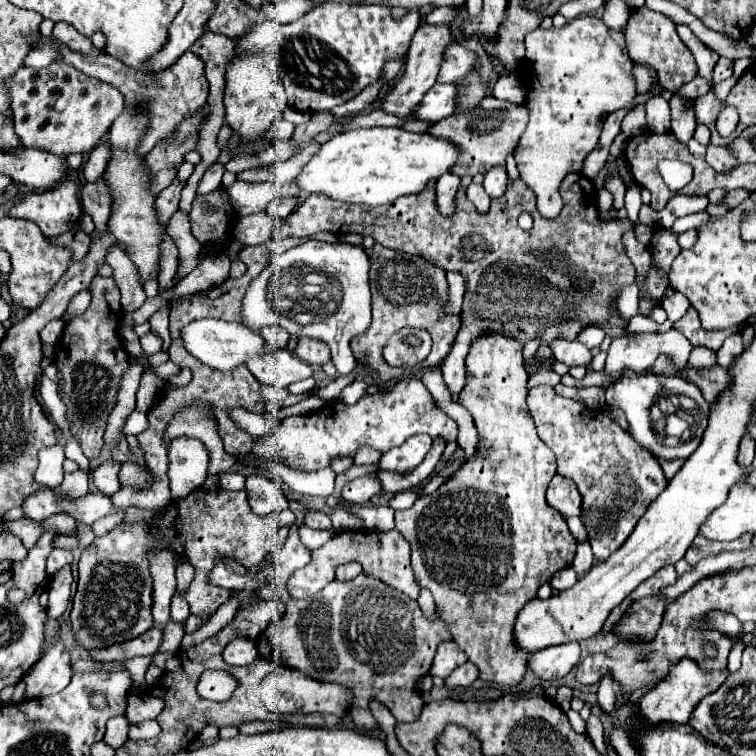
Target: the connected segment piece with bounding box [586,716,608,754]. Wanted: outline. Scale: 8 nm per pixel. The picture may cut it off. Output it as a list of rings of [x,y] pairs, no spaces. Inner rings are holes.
[[[590,716],[590,718],[586,720],[586,732],[588,732],[588,736],[592,738],[594,746],[596,746],[602,754],[606,754],[606,752],[608,752],[608,746],[606,746],[606,740],[604,740],[604,728],[602,728],[602,722],[600,722],[596,716]]]

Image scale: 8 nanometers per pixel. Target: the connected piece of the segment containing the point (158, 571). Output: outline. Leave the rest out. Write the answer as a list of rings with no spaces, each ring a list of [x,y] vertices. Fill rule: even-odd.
[[[162,550],[162,552],[156,552],[154,556],[150,556],[150,562],[152,562],[150,572],[154,576],[152,616],[154,616],[154,622],[166,624],[166,622],[170,622],[170,602],[176,592],[174,570],[176,570],[178,558],[172,552]]]

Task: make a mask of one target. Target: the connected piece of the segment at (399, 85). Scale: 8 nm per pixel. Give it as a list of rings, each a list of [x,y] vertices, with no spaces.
[[[422,24],[418,28],[418,32],[414,34],[414,40],[410,44],[408,50],[408,60],[404,64],[404,74],[396,80],[394,88],[382,98],[382,106],[386,112],[404,116],[410,112],[410,108],[414,108],[416,104],[420,104],[420,100],[424,98],[424,94],[434,86],[436,78],[438,78],[438,68],[442,64],[442,52],[446,48],[446,44],[452,44],[456,40],[456,34],[452,32],[452,24]]]

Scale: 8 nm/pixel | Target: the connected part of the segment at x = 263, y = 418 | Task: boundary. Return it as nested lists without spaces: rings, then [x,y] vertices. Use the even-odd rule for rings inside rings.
[[[244,408],[233,409],[230,416],[242,430],[256,437],[275,432],[280,424],[280,421],[269,413],[257,414]]]

